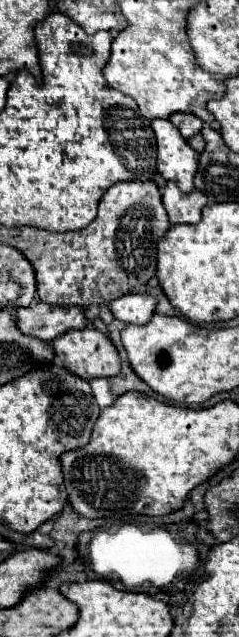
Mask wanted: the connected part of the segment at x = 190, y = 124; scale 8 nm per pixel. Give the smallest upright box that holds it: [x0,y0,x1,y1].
[168,112,204,140]

